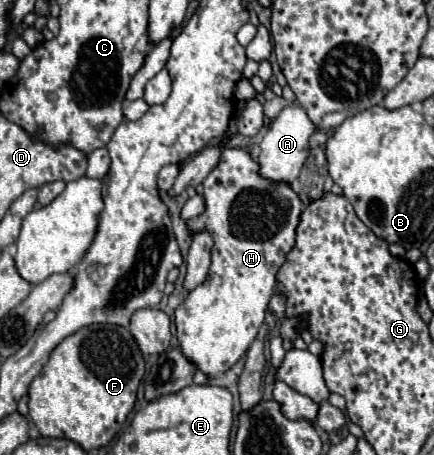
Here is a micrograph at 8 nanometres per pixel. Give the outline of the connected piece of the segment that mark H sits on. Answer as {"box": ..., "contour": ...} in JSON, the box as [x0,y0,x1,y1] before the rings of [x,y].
{"box":[176,147,302,377],"contour":[[[226,147],[226,149],[222,149],[222,155],[220,155],[218,165],[208,173],[208,177],[204,179],[202,185],[204,185],[202,197],[204,197],[204,201],[206,201],[206,209],[204,209],[202,215],[192,217],[192,219],[188,221],[188,231],[190,231],[190,233],[202,233],[202,231],[206,231],[206,233],[212,235],[212,239],[214,239],[212,253],[210,253],[212,265],[210,265],[210,273],[208,273],[206,281],[204,281],[202,285],[198,285],[194,291],[190,291],[188,297],[186,297],[186,301],[176,309],[176,337],[178,337],[178,343],[180,343],[182,353],[184,353],[190,361],[194,361],[200,371],[204,371],[208,377],[214,377],[214,375],[218,375],[218,373],[228,371],[228,369],[246,353],[246,349],[250,347],[250,343],[256,339],[258,329],[260,329],[260,325],[264,323],[264,313],[266,313],[268,301],[270,301],[270,297],[276,293],[276,273],[278,273],[280,265],[284,265],[286,253],[288,253],[288,251],[292,249],[292,245],[296,243],[296,225],[300,223],[302,201],[300,201],[300,197],[294,193],[294,189],[292,189],[288,183],[268,181],[266,177],[260,177],[260,165],[256,165],[256,159],[250,155],[248,149],[240,149],[240,147]]]}

